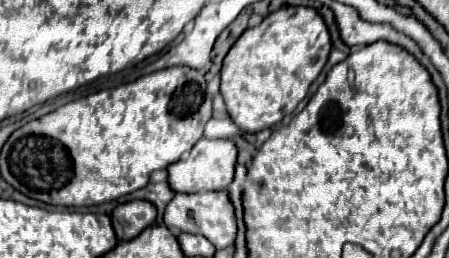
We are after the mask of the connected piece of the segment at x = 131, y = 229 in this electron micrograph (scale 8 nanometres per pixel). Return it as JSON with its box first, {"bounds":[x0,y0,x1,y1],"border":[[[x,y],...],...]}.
{"bounds":[111,200,157,240],"border":[[[129,200],[111,212],[111,224],[117,240],[131,240],[155,222],[157,210],[147,200]]]}

